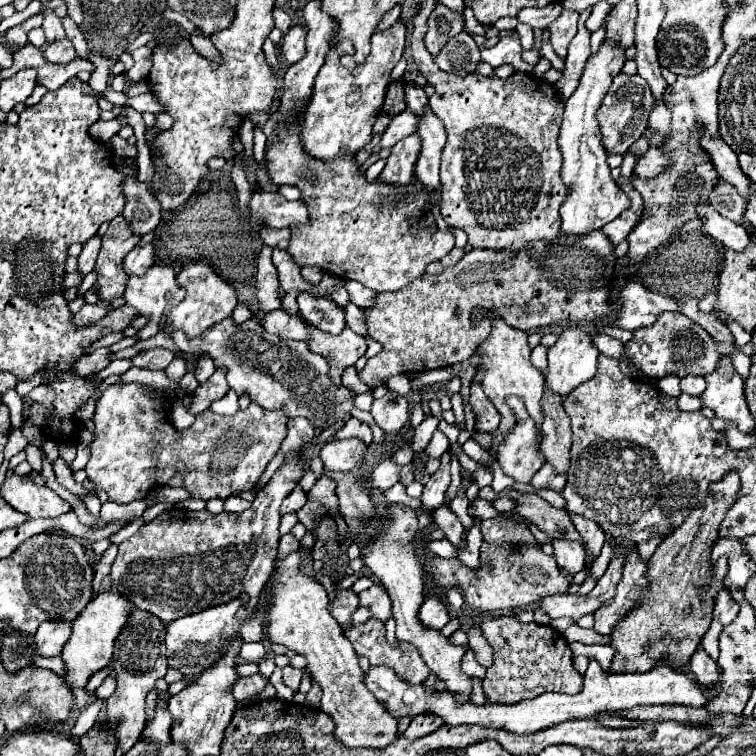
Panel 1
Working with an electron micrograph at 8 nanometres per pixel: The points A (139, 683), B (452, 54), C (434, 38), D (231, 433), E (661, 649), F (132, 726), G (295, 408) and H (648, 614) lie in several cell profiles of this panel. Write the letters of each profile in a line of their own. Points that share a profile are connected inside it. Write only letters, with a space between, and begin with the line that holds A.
A F
B
C
D
E H
G

